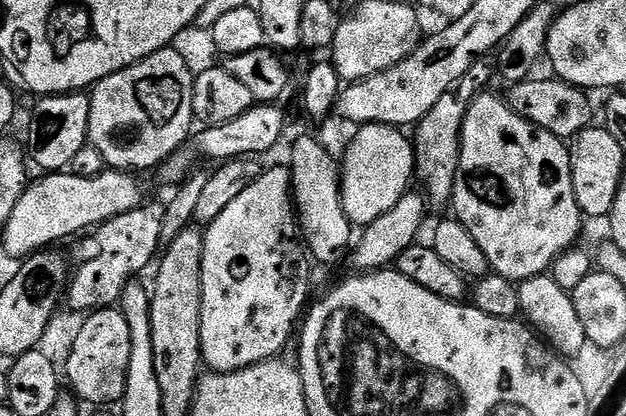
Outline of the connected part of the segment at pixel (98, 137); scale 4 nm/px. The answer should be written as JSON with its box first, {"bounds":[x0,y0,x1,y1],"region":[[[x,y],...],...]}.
{"bounds":[88,46,194,174],"region":[[[173,46],[159,50],[137,64],[132,64],[130,68],[103,78],[93,85],[89,96],[88,143],[95,150],[99,150],[99,154],[103,154],[110,169],[130,174],[142,174],[141,172],[147,171],[148,168],[156,169],[176,148],[184,146],[194,131],[194,79],[194,74]]]}

